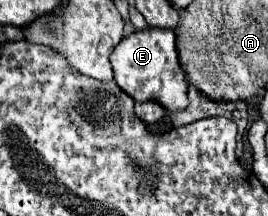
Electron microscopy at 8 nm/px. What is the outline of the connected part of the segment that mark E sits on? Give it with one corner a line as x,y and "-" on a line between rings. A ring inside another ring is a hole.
145,28
129,34
117,44
109,56
113,68
113,80
121,90
125,90
135,102
153,100
161,104
167,112
179,112
189,106
185,72
177,60
175,34
163,28

